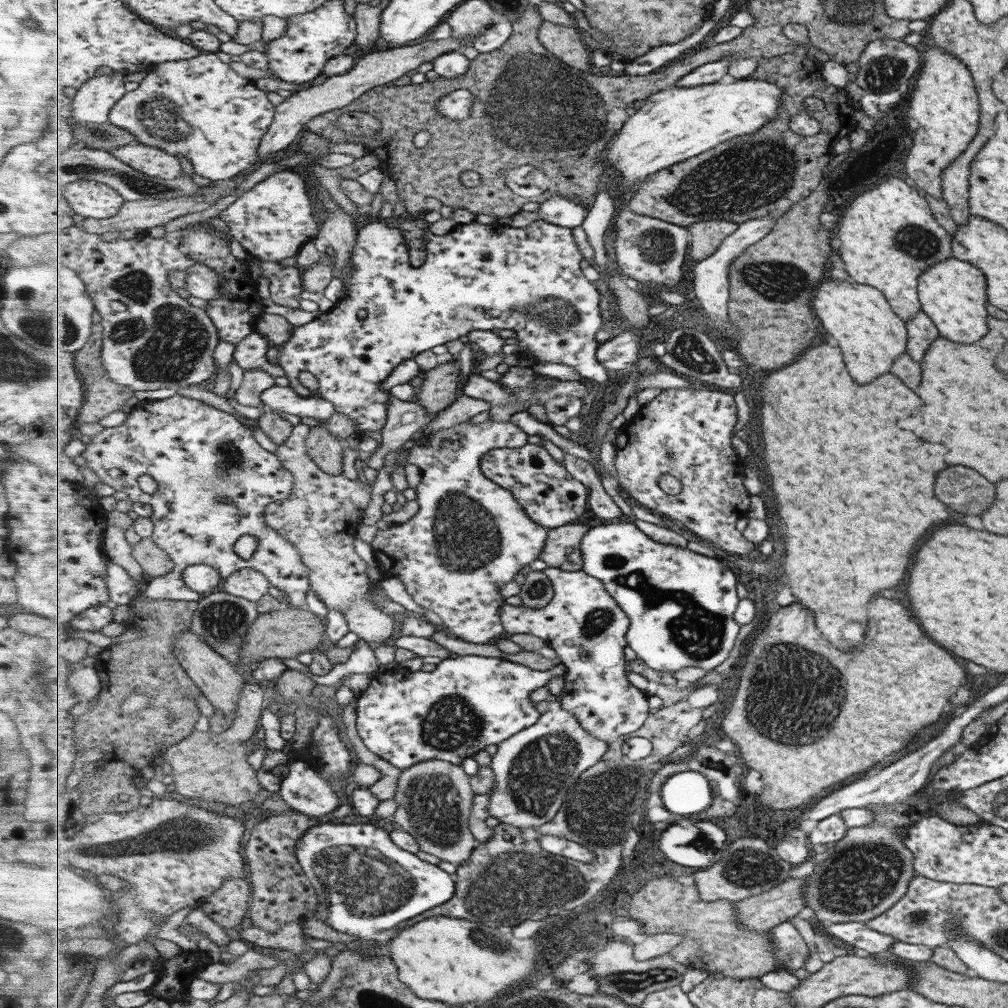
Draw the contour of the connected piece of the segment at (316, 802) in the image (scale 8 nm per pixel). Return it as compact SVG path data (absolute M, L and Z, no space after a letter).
M293 760L290 766L292 772L280 790L286 802L316 820L327 821L340 806L338 792L306 760Z

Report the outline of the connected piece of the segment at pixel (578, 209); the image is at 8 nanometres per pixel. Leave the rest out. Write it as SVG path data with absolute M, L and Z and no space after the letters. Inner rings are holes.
M554 195L543 202L539 209L542 219L564 227L582 226L589 210L587 204L562 195Z

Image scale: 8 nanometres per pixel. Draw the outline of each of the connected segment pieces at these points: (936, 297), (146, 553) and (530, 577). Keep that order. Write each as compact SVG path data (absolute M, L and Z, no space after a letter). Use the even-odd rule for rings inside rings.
M950 257L934 263L918 276L918 299L924 311L936 325L939 334L954 342L976 342L988 332L986 278L982 270L969 262Z
M145 538L137 544L133 554L152 578L166 576L176 568L174 560L153 538Z
M532 571L526 576L520 596L525 606L546 608L555 597L555 586L544 571Z

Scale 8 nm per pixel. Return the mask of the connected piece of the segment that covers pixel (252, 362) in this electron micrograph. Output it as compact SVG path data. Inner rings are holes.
M255 332L237 346L235 360L244 370L265 368L268 364L268 352L273 345L268 337Z

